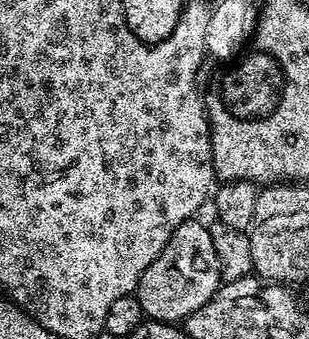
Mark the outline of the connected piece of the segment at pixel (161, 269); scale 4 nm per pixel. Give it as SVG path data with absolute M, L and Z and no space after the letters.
M193 218L182 222L178 230L166 242L162 254L146 266L146 274L138 282L134 295L142 306L145 317L152 322L184 322L190 314L193 314L200 306L206 306L211 300L217 288L221 286L220 267L218 266L218 254L214 254L214 242L208 233L209 225L199 224L199 219Z

